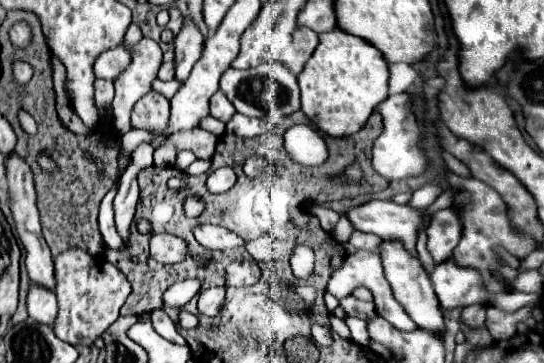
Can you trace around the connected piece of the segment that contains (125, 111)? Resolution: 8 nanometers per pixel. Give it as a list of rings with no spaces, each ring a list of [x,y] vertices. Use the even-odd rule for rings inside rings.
[[[144,38],[134,48],[130,72],[124,72],[114,80],[116,96],[112,100],[112,112],[114,112],[114,128],[118,134],[126,134],[132,128],[130,112],[142,96],[152,92],[152,82],[158,78],[160,66],[162,66],[160,44],[150,38]]]

